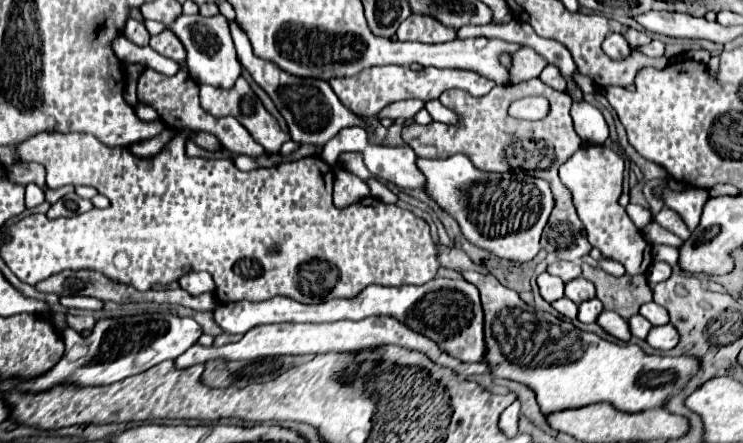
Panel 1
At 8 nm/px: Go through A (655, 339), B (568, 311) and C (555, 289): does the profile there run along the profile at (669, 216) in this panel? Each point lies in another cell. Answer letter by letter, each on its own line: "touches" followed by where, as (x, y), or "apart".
A: apart
B: apart
C: apart

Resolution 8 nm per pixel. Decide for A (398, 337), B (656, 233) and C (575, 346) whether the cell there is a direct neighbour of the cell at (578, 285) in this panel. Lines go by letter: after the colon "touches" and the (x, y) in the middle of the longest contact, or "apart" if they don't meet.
A: apart
B: apart
C: apart

